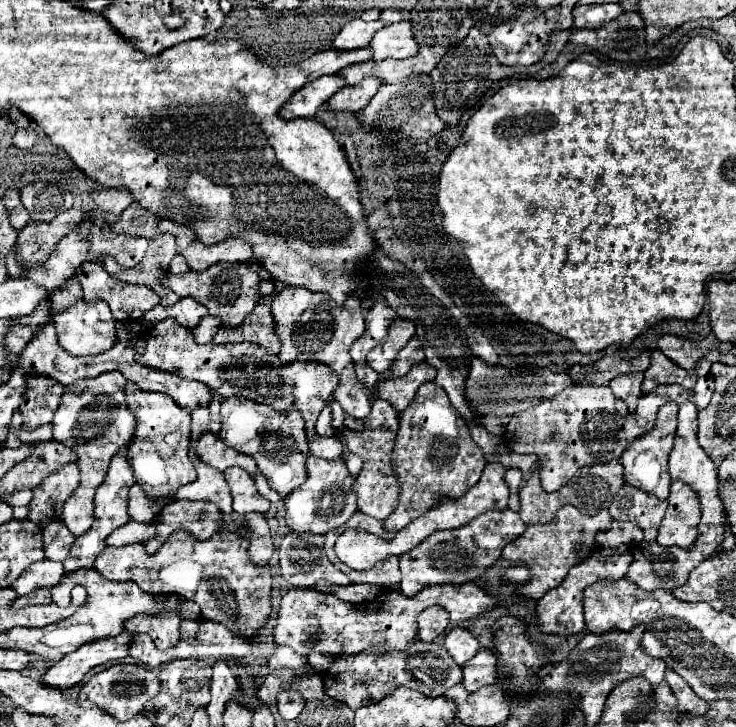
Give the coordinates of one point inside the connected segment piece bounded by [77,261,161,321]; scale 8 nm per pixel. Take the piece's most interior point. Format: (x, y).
(127, 302)

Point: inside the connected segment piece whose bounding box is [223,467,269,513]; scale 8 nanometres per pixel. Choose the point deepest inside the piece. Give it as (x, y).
(246, 498)

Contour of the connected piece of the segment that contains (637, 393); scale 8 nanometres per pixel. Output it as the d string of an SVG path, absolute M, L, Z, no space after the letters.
M639 371L639 373L627 373L627 375L619 375L619 377L615 377L611 383L609 383L609 387L613 389L613 393L615 393L615 397L619 397L619 399L623 399L625 403L627 403L627 409L633 413L635 411L635 407L637 407L637 403L639 403L639 397L643 395L641 393L641 381L643 381L643 371Z

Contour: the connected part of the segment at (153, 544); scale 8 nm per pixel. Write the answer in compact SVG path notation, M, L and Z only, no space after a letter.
M175 501L167 505L157 517L157 539L145 543L147 551L155 553L175 529L187 529L197 539L207 539L217 531L219 513L215 513L215 505L199 503L199 501Z

